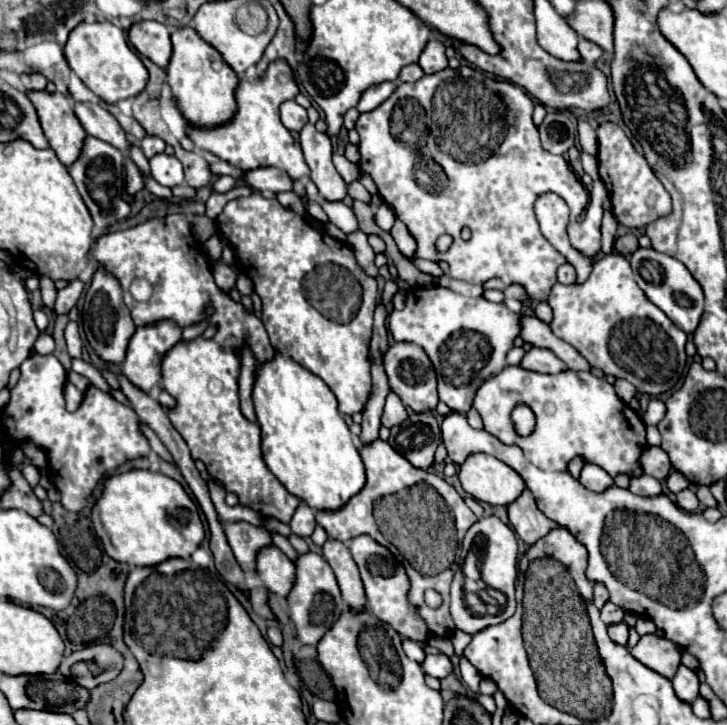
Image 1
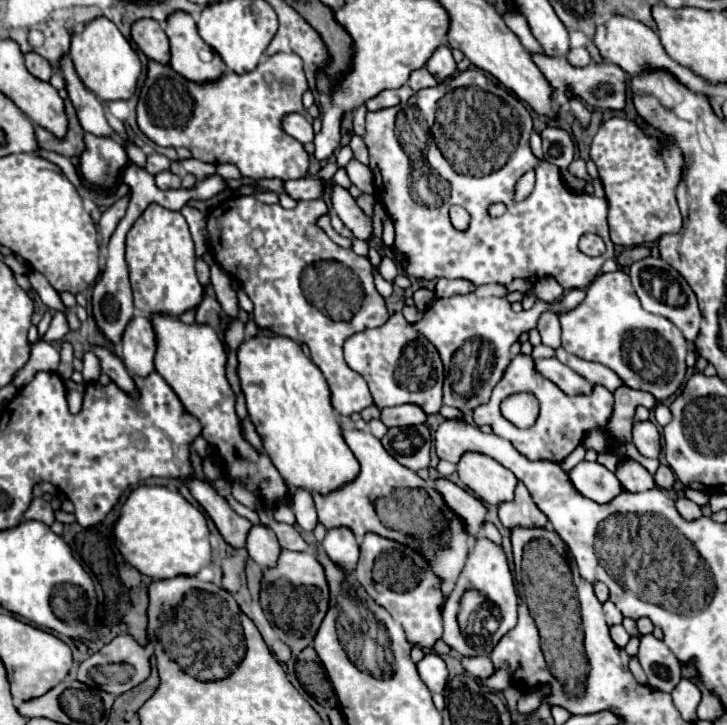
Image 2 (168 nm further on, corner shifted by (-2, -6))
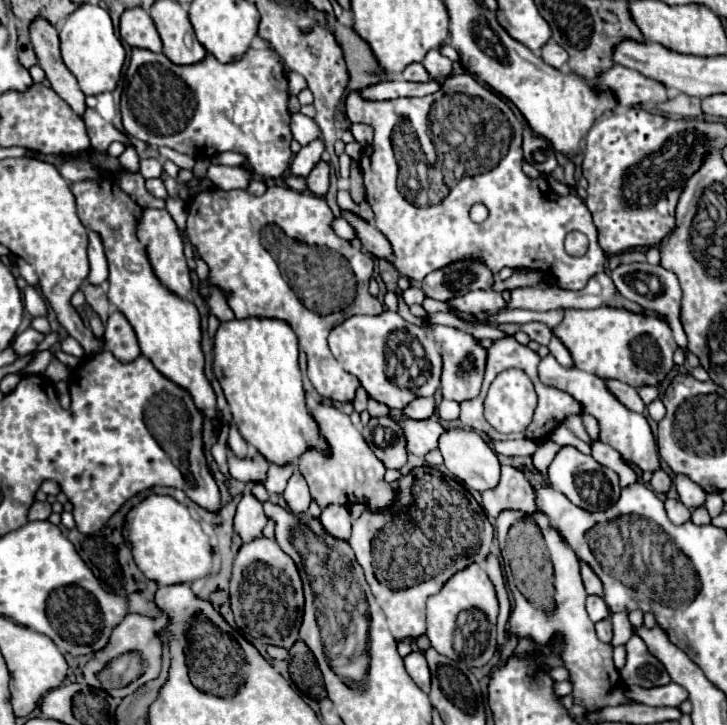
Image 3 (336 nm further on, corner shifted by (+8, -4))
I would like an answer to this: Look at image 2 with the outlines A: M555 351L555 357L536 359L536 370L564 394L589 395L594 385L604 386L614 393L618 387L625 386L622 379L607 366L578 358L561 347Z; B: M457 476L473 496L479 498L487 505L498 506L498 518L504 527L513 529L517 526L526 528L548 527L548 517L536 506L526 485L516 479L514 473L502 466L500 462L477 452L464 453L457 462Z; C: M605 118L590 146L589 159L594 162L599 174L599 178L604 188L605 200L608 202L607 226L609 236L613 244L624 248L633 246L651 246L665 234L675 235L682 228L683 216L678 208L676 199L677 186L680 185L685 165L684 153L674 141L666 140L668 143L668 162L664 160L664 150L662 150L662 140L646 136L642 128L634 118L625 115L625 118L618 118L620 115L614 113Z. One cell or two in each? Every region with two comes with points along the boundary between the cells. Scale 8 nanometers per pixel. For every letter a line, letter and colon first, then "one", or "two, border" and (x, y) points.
A: two, border (555, 357), (585, 377), (593, 385)
B: two, border (518, 481), (514, 488), (513, 497), (497, 505)
C: one

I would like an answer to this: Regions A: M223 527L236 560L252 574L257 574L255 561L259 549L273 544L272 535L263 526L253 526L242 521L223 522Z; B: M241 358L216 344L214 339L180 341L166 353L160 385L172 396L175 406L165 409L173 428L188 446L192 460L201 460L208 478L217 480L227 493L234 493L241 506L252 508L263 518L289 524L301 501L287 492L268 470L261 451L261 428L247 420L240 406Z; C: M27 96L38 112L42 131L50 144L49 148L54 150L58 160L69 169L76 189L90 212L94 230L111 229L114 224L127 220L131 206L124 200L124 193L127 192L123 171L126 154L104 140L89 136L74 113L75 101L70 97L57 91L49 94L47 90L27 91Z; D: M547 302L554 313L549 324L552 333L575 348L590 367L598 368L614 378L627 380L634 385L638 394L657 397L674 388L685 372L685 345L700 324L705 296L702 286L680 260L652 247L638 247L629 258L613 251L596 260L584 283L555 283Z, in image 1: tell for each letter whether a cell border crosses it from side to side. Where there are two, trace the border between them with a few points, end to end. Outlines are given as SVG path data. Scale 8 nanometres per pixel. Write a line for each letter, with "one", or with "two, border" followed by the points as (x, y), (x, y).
A: one
B: one
C: two, border (88, 134), (83, 141), (79, 156), (68, 168)
D: two, border (628, 258), (635, 283), (652, 303), (657, 305), (675, 325), (689, 336)

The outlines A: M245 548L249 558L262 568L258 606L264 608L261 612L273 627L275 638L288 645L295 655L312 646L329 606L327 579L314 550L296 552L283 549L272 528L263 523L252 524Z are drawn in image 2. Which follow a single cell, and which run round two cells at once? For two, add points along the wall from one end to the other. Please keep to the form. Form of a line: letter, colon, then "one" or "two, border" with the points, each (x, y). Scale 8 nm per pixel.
A: two, border (282, 548), (275, 563), (270, 567), (262, 569)

